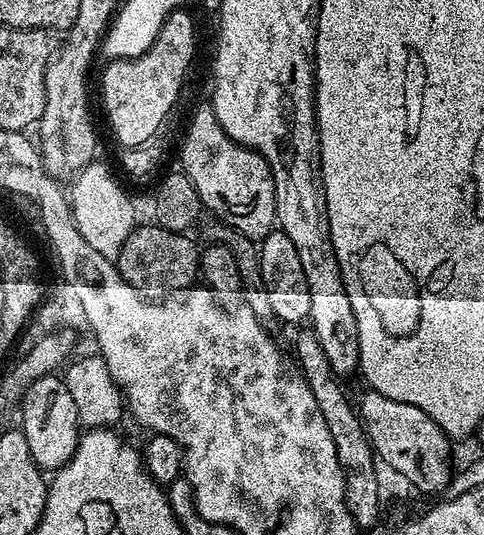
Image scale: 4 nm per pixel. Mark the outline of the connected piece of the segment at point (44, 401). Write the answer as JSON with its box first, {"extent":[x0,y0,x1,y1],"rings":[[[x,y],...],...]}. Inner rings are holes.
{"extent":[19,375,82,471],"rings":[[[53,375],[35,381],[26,391],[19,413],[19,424],[26,435],[26,443],[30,443],[34,463],[44,471],[55,471],[63,467],[74,455],[77,440],[82,433],[78,411],[74,411],[74,399],[70,391],[66,391],[63,379]]]}

